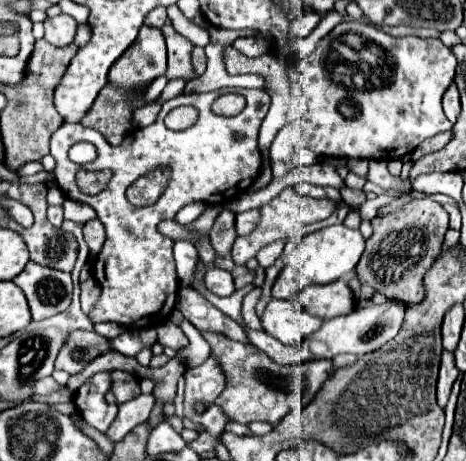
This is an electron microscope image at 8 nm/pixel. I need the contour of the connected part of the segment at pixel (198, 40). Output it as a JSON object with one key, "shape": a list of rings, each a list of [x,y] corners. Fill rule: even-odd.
{"shape":[[[174,4],[174,6],[168,6],[168,18],[172,20],[172,26],[182,34],[182,36],[186,36],[194,46],[208,46],[212,40],[210,40],[210,34],[208,34],[208,30],[206,28],[202,28],[202,26],[196,26],[194,22],[190,22],[180,10],[178,10],[178,6]]]}

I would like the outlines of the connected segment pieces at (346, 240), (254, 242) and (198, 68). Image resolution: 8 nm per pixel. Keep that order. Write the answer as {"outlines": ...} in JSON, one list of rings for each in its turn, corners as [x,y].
{"outlines":[[[[344,224],[320,228],[298,240],[296,248],[290,254],[290,264],[302,272],[312,284],[330,284],[342,276],[354,272],[360,256],[364,252],[364,238],[360,230],[350,230]]],[[[284,188],[274,200],[270,200],[268,204],[264,204],[260,208],[260,222],[256,226],[254,232],[250,232],[248,236],[238,236],[234,246],[232,246],[232,258],[236,264],[246,264],[246,260],[254,258],[256,252],[276,240],[282,240],[282,242],[288,242],[290,238],[298,236],[300,230],[308,224],[314,224],[314,222],[320,222],[320,220],[326,220],[334,210],[336,210],[338,202],[334,200],[328,200],[328,198],[306,198],[306,196],[300,196],[296,194],[294,188]]],[[[202,48],[192,50],[192,66],[194,66],[194,76],[202,76],[206,70],[206,54]]]]}

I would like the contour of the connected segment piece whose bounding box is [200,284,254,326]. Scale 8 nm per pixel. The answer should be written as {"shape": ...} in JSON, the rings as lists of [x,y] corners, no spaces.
{"shape":[[[249,284],[246,288],[242,288],[242,290],[236,290],[236,292],[234,292],[232,296],[228,296],[228,298],[220,298],[220,296],[212,294],[208,288],[200,288],[200,290],[202,290],[204,298],[206,298],[208,302],[212,302],[212,306],[216,306],[220,312],[228,314],[230,318],[234,318],[236,322],[240,322],[240,324],[244,326],[244,322],[242,322],[242,318],[240,318],[240,306],[242,306],[242,298],[253,288],[254,285]]]}

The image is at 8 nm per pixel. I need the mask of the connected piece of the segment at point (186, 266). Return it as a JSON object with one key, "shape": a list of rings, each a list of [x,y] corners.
{"shape":[[[176,240],[174,242],[174,258],[176,258],[176,270],[182,286],[192,286],[192,274],[194,266],[198,262],[198,252],[192,242],[188,240]]]}

